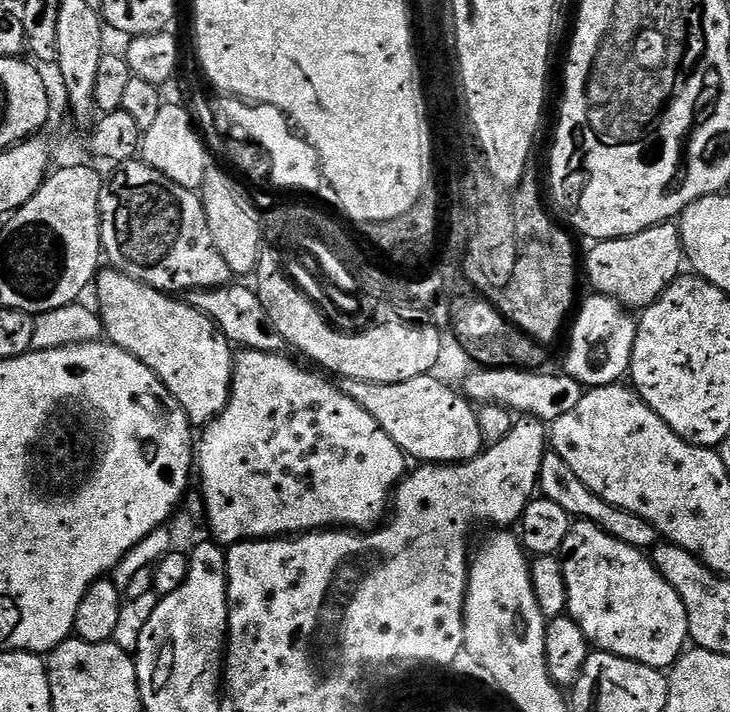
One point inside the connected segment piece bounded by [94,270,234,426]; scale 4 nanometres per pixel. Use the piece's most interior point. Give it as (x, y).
(192, 358)

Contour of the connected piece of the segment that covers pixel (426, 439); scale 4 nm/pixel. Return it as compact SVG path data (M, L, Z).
M436 374L410 378L406 382L390 382L389 384L341 379L338 386L347 396L354 398L354 402L358 402L358 406L362 406L362 410L367 410L374 418L374 422L378 422L378 426L382 426L382 430L386 430L386 434L390 434L390 438L394 438L394 442L402 449L405 457L412 459L413 456L416 462L463 464L464 461L473 460L477 454L485 451L486 441L482 430L479 429L479 418L473 401L457 389L456 393L450 385L443 384L436 377Z

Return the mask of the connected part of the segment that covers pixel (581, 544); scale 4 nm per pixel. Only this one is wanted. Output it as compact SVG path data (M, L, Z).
M577 519L562 542L558 559L566 578L567 615L576 621L577 629L589 645L661 670L671 669L680 659L690 640L686 606L682 606L682 598L678 598L674 586L662 578L660 571L641 549L618 542L618 538L606 534L589 520Z

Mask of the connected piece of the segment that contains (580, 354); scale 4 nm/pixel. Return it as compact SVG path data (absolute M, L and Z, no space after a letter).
M591 295L579 301L570 326L569 334L571 328L572 332L563 368L565 375L574 377L586 388L619 383L629 373L637 321L637 317L614 298Z

